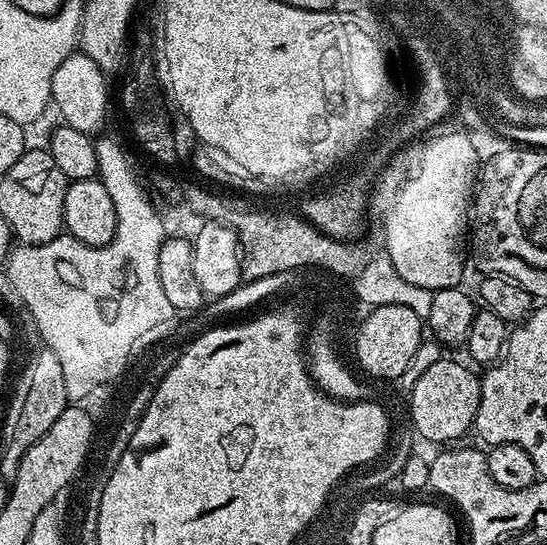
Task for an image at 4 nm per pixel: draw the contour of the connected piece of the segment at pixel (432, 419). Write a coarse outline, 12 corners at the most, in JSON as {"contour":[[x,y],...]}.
{"contour":[[441,357],[410,390],[434,443],[471,430],[480,377]]}

